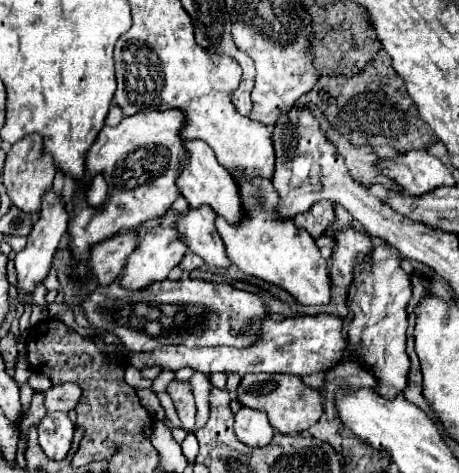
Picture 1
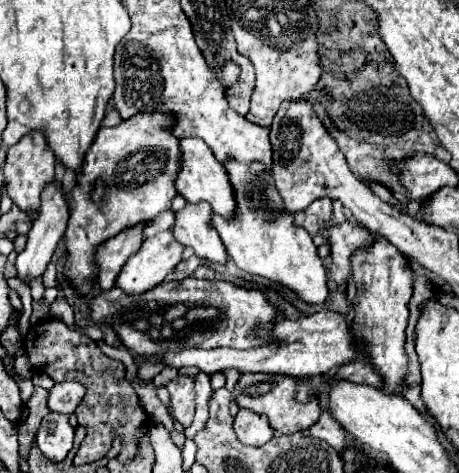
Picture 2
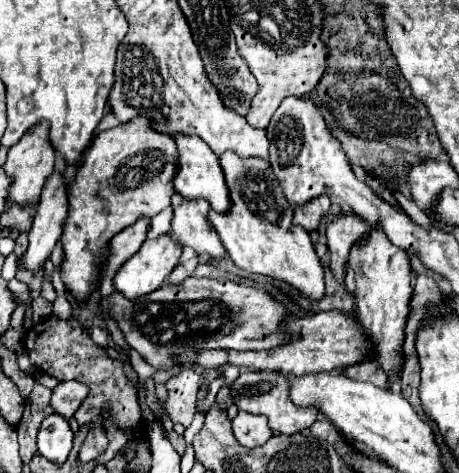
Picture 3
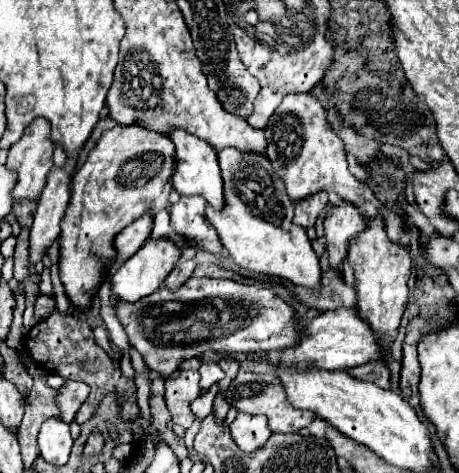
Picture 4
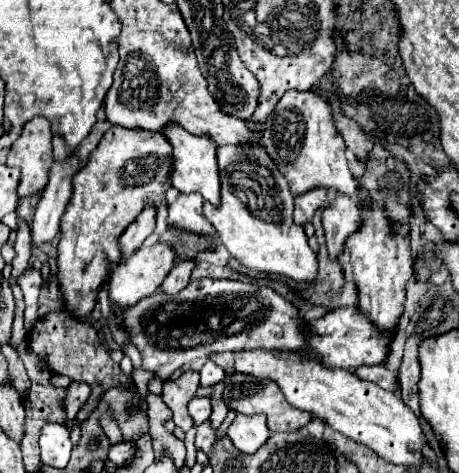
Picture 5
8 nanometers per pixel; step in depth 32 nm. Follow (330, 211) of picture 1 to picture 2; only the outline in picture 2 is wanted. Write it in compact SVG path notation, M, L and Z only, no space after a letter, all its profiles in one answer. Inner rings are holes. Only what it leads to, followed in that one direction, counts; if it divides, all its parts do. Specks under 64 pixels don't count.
M322 198L310 204L304 212L294 214L294 224L310 232L310 236L316 236L322 228L326 228L328 220L332 218L332 200Z

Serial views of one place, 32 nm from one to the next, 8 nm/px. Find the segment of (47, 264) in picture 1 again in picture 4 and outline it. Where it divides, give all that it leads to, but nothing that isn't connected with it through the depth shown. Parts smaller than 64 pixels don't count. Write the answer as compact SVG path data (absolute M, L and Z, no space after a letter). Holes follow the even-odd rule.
M52 168L48 174L48 182L38 200L38 210L34 214L34 224L30 228L30 266L36 266L46 254L48 248L60 236L60 222L66 214L70 200L70 180L72 174L64 168Z

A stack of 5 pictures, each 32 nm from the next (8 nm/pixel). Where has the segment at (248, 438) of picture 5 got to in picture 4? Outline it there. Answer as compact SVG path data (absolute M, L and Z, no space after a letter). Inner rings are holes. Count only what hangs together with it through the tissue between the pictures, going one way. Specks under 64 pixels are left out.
M238 412L238 416L230 424L230 432L232 432L234 442L244 452L254 452L256 448L264 446L272 434L264 416L252 416L244 412Z

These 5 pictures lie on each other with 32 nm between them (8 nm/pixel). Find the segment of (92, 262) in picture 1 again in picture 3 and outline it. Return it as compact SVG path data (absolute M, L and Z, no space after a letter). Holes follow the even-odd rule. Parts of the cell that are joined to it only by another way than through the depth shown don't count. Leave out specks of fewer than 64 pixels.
M138 220L132 224L132 228L124 228L120 234L116 234L108 242L108 252L102 256L102 268L100 268L100 294L108 296L114 290L112 278L120 270L120 266L136 252L140 250L142 242L146 240L146 230L150 226L150 220Z

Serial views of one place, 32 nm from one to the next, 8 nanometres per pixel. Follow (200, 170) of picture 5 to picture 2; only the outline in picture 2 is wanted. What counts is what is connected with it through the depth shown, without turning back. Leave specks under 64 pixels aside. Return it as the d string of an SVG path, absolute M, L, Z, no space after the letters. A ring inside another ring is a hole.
M184 138L180 140L180 150L184 152L184 162L180 168L180 174L176 178L178 192L190 202L210 202L212 210L224 218L232 218L236 214L236 196L232 192L232 184L228 180L226 168L216 160L214 152L208 148L208 144L200 138Z

